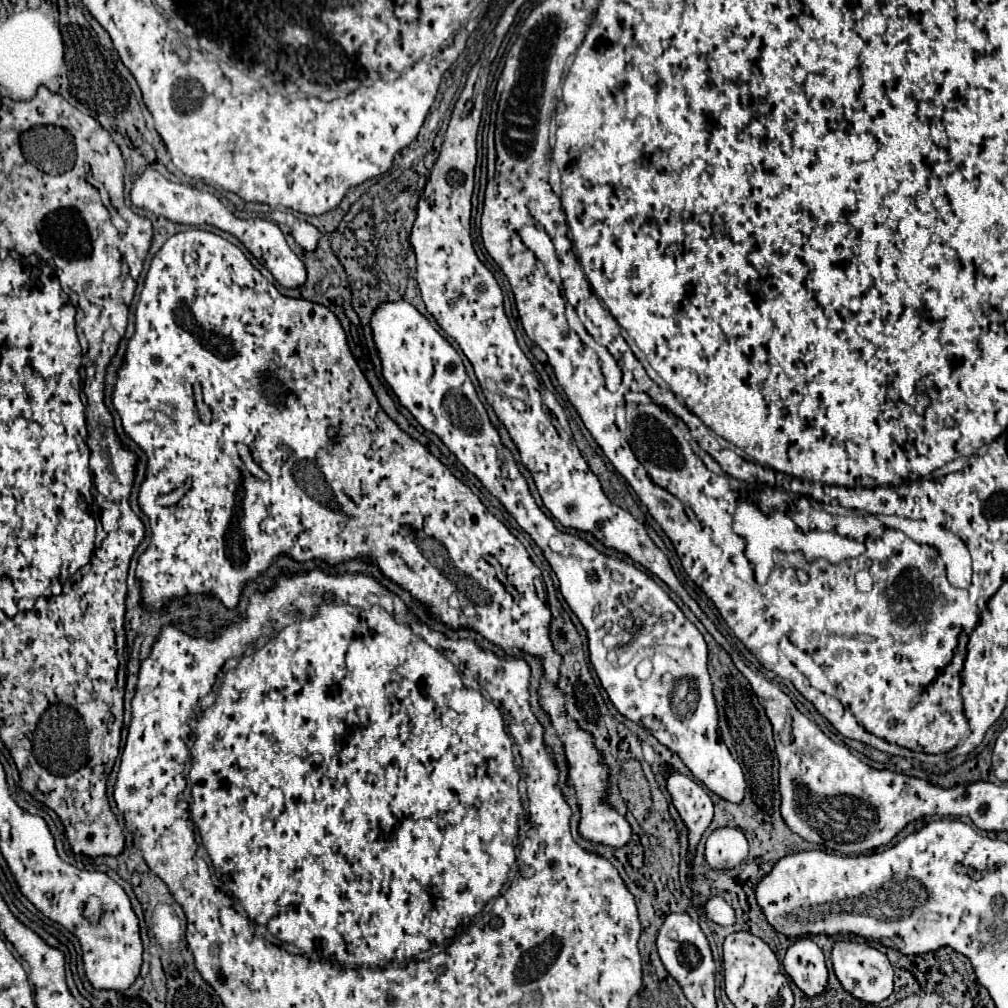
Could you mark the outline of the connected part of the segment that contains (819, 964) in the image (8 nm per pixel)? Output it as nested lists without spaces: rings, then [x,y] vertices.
[[[810,938],[796,940],[786,950],[782,966],[784,966],[786,974],[792,978],[792,982],[808,998],[820,996],[828,986],[826,958],[824,958],[822,950]]]

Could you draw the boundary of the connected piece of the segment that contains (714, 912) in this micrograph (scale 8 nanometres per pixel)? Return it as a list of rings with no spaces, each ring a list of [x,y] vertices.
[[[718,896],[708,898],[708,902],[702,908],[704,908],[706,918],[720,924],[720,926],[732,926],[736,920],[732,906],[724,898],[718,898]]]

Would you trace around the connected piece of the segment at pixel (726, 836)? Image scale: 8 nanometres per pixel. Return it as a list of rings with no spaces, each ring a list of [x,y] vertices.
[[[718,828],[706,840],[706,862],[710,868],[734,868],[743,862],[749,850],[746,836],[738,828]]]

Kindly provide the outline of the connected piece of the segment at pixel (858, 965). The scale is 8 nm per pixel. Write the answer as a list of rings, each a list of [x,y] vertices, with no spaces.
[[[840,940],[834,944],[832,950],[832,966],[834,974],[840,980],[842,988],[850,992],[854,998],[866,1002],[866,1004],[880,1004],[892,994],[892,982],[894,982],[894,970],[888,958],[880,950],[872,950],[868,944],[858,944],[852,940]]]

